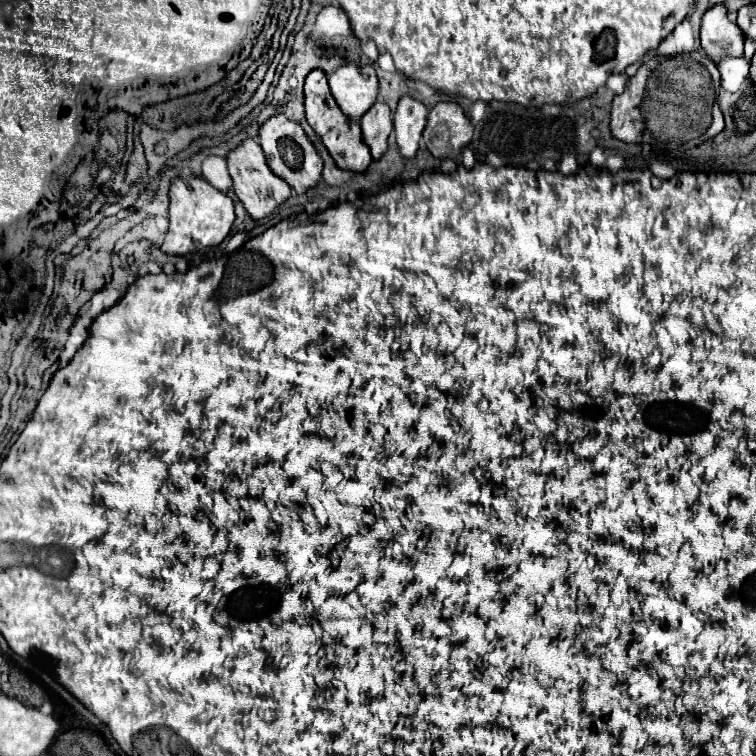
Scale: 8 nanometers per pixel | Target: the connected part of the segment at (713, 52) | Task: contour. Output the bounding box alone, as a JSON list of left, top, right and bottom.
[702,4,746,62]

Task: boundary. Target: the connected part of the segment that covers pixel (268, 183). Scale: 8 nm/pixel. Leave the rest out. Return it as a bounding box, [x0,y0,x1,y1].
[228,140,292,220]

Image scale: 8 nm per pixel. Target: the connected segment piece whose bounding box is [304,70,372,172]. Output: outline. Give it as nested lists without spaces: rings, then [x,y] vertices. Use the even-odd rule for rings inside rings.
[[[312,70],[306,78],[306,84],[304,84],[304,106],[306,106],[306,120],[308,124],[314,128],[314,132],[322,138],[322,144],[328,148],[330,156],[334,158],[334,162],[338,164],[338,168],[342,170],[350,170],[350,172],[364,172],[370,162],[372,162],[372,156],[370,156],[370,148],[364,144],[362,140],[362,134],[360,134],[360,124],[358,122],[352,122],[348,120],[338,104],[334,102],[332,94],[330,94],[330,88],[328,88],[328,80],[326,80],[326,74],[322,70]]]

